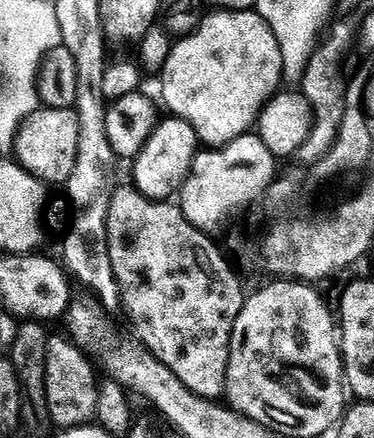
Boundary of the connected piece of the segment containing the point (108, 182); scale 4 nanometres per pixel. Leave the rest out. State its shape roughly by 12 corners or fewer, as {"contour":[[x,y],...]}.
{"contour":[[105,114],[78,117],[62,258],[117,306],[105,219],[116,156]]}

